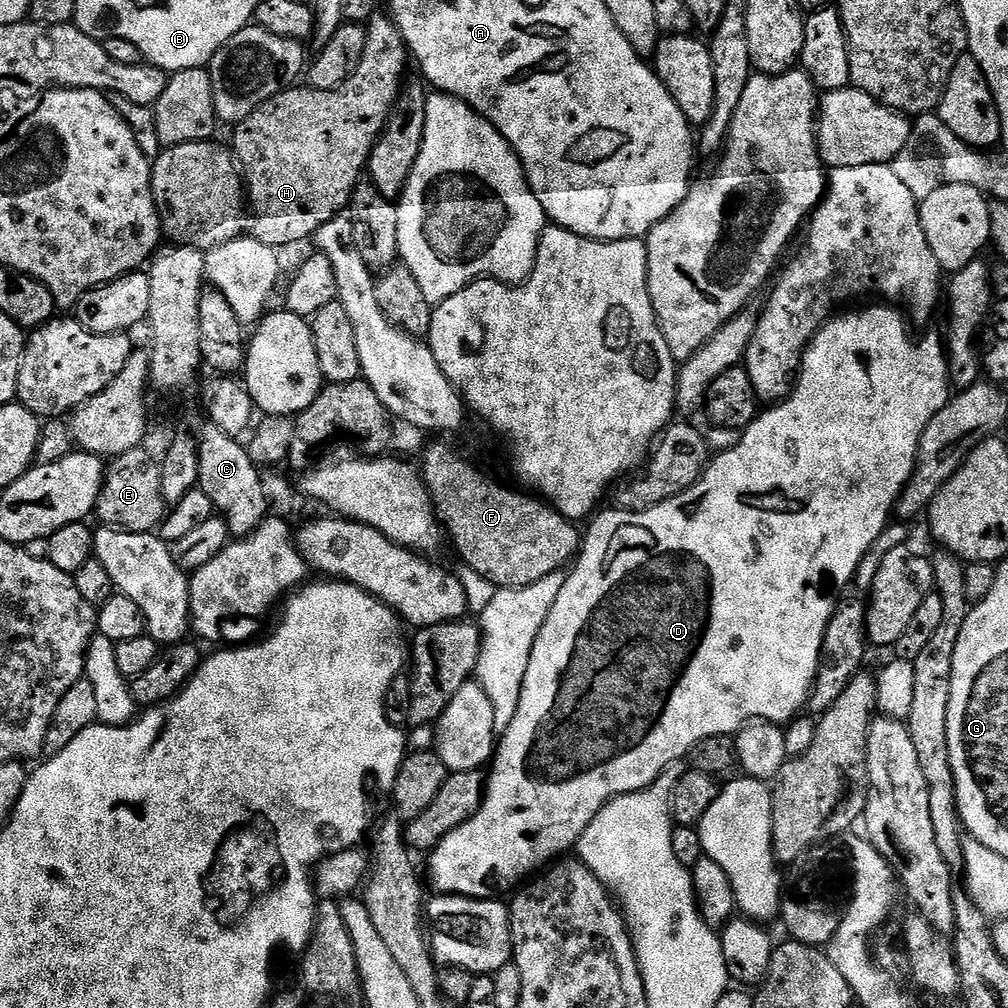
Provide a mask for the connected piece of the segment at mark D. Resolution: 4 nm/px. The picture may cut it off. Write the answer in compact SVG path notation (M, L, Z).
M880 306L880 307L884 307L884 308L864 308L864 309L862 309L862 310L861 310L861 312L848 312L848 313L846 313L846 314L845 314L845 316L840 316L840 315L841 315L841 314L836 314L836 315L833 315L833 317L832 317L832 319L831 319L831 320L829 320L829 321L828 321L828 323L827 323L827 324L823 324L823 325L822 325L822 326L821 326L821 328L820 328L820 329L819 329L819 330L818 330L818 331L817 331L817 332L816 332L816 336L815 336L815 338L813 338L813 340L811 340L811 341L810 341L810 343L808 343L808 349L806 349L806 350L805 350L805 352L804 352L804 359L803 359L803 360L801 360L801 362L800 362L800 370L799 370L799 373L798 373L798 379L797 379L797 380L796 380L796 381L795 381L795 384L794 384L794 391L793 391L793 392L792 392L792 393L791 393L791 395L789 395L789 396L788 396L788 397L787 397L787 398L785 398L785 399L783 399L783 400L781 400L781 401L779 401L779 402L776 402L776 403L773 403L773 404L772 404L772 405L771 405L771 406L768 406L768 407L765 407L765 408L768 408L768 409L766 409L766 410L765 410L765 412L764 412L764 409L763 409L763 411L761 411L761 412L760 412L760 413L759 413L759 415L757 415L757 417L756 417L756 420L755 420L755 422L754 422L754 423L753 423L753 424L752 424L752 425L751 425L751 426L749 426L749 427L748 427L748 428L745 428L745 429L743 429L743 431L741 431L741 433L740 433L740 441L739 441L739 442L738 442L738 444L737 444L737 445L736 445L736 446L734 446L734 448L733 448L733 449L726 449L726 450L724 450L724 451L721 451L721 452L720 452L720 453L719 453L719 454L716 454L716 455L713 455L713 456L712 456L712 457L711 457L711 459L709 459L709 461L708 461L708 463L707 463L707 465L706 465L706 467L705 467L705 469L704 469L704 471L703 471L703 472L701 472L701 474L700 474L700 476L699 476L699 478L697 478L697 480L696 480L696 481L695 481L695 482L693 482L693 483L692 483L692 484L691 484L691 485L690 485L690 486L689 486L689 487L688 487L688 488L687 488L687 489L686 489L686 491L684 491L684 492L683 492L683 493L682 493L682 494L678 494L678 495L677 495L677 496L675 496L675 497L674 497L674 498L670 498L670 499L669 499L669 500L667 500L667 501L666 501L666 502L662 502L662 503L661 503L661 504L659 504L659 505L658 505L658 506L654 506L654 507L653 507L653 508L651 508L651 509L650 509L650 510L646 510L646 511L645 511L645 512L625 512L625 511L623 511L623 510L611 510L611 511L612 511L612 512L604 512L604 513L602 513L602 512L603 512L603 511L601 511L601 512L600 512L600 513L599 513L599 514L596 514L596 515L593 515L593 516L592 516L592 517L591 517L591 520L590 520L590 523L592 523L592 525L590 525L590 526L589 526L589 528L588 528L588 532L587 532L587 528L586 528L586 531L585 531L585 532L584 532L584 533L583 533L583 536L582 536L582 547L581 547L581 549L580 549L580 551L579 551L579 553L578 553L578 555L577 555L577 557L576 557L576 559L575 559L575 561L574 561L574 567L573 567L573 568L572 568L572 569L571 569L571 571L569 571L569 572L568 572L568 573L567 573L567 580L566 580L566 582L565 582L565 585L564 585L564 586L562 586L562 590L561 590L561 593L560 593L560 594L558 594L558 598L557 598L557 601L556 601L556 602L554 602L554 606L553 606L553 608L552 608L552 609L551 609L551 610L550 610L550 612L549 612L549 616L548 616L548 617L547 617L547 618L546 618L546 622L545 622L545 625L544 625L544 626L542 626L542 630L541 630L541 633L540 633L540 634L538 634L538 638L537 638L537 641L536 641L536 642L534 642L534 648L533 648L533 653L532 653L532 655L530 655L530 662L529 662L529 669L528 669L528 670L527 670L527 671L526 671L526 678L525 678L525 681L524 681L524 682L522 682L522 690L521 690L521 698L520 698L520 699L518 699L518 706L517 706L517 713L516 713L516 714L514 714L514 718L513 718L513 721L512 721L512 722L510 722L510 726L509 726L509 728L508 728L508 729L506 729L506 731L505 731L505 732L504 732L504 733L503 733L503 734L502 734L502 735L501 735L501 736L500 736L500 737L499 737L499 740L498 740L498 747L497 747L497 748L496 748L496 749L495 749L495 752L494 752L494 759L493 759L493 760L492 760L492 761L491 761L491 764L490 764L490 769L491 769L491 768L492 768L492 776L491 776L491 772L490 772L490 775L489 775L489 776L488 776L488 777L487 777L487 780L486 780L486 787L485 787L485 790L484 790L484 800L483 800L483 801L482 801L482 803L480 803L480 809L478 809L478 810L477 810L477 811L476 811L476 813L475 813L475 814L473 814L473 816L472 816L472 817L470 817L470 818L469 818L469 819L468 819L468 821L467 821L467 822L466 822L466 823L465 823L465 824L463 824L463 825L462 825L462 826L458 826L458 830L454 830L454 831L453 831L453 832L451 832L451 833L450 833L450 834L446 834L446 838L445 838L445 839L444 839L444 841L442 841L442 842L441 842L441 844L440 844L440 845L439 845L439 846L437 846L437 847L436 847L436 848L434 848L434 849L432 849L432 851L431 851L431 853L430 853L430 855L429 855L429 856L428 856L428 857L427 857L427 860L428 860L428 859L429 859L429 860L428 860L428 876L429 876L429 878L430 878L430 879L432 879L432 884L433 884L433 886L434 886L434 887L436 887L436 889L435 889L435 891L436 891L436 892L437 892L437 893L440 893L440 894L455 894L455 895L458 895L458 896L469 896L469 897L470 897L470 898L474 898L474 899L475 899L475 900L490 900L490 899L493 899L493 898L496 898L496 897L499 897L499 896L500 896L500 895L501 895L501 894L504 894L504 893L500 893L500 892L508 892L508 891L509 891L509 892L508 892L508 893L511 893L511 892L512 892L512 891L513 891L513 889L515 889L515 888L516 888L516 887L517 887L517 885L519 885L519 884L520 884L520 883L521 883L521 882L524 882L524 881L527 881L527 880L528 880L528 879L529 879L529 877L531 877L531 876L532 876L532 875L533 875L533 874L536 874L536 873L539 873L539 872L540 872L540 871L541 871L541 869L543 869L543 868L544 868L544 867L545 867L545 866L548 866L548 865L551 865L551 864L552 864L552 863L553 863L553 861L555 861L555 860L556 860L556 859L557 859L557 857L556 857L556 858L555 858L555 856L556 856L556 855L558 855L558 854L559 854L559 852L568 852L568 851L570 851L570 850L571 850L571 848L572 848L572 851L573 851L573 849L575 849L575 848L576 848L576 847L577 847L577 845L579 845L579 842L580 842L580 835L581 835L581 834L582 834L582 833L583 833L583 832L584 832L584 831L585 831L585 830L586 830L586 826L590 826L590 822L591 822L591 821L592 821L592 819L593 819L593 818L594 818L594 817L596 817L596 815L597 815L597 814L598 814L598 813L599 813L599 812L601 812L601 811L602 811L602 810L603 810L603 809L604 809L604 808L605 808L605 807L606 807L606 806L607 806L607 805L608 805L608 804L609 804L609 803L610 803L610 802L611 802L611 800L616 800L616 799L618 799L618 798L619 798L619 797L620 797L620 796L625 796L625 795L626 795L626 794L630 794L630 793L631 793L631 792L641 792L641 791L642 791L642 790L643 790L643 789L644 789L644 788L649 788L649 786L650 786L650 785L652 785L652 784L653 784L653 782L655 782L655 780L656 780L656 779L657 779L657 778L658 778L658 777L660 777L660 776L661 776L661 775L662 775L662 773L664 773L664 772L665 772L665 771L666 771L666 769L668 769L668 767L670 767L670 765L671 765L671 764L672 764L672 763L674 763L674 762L675 762L675 760L684 760L684 759L685 759L685 757L687 757L687 756L688 756L688 755L689 755L689 753L691 753L691 750L692 750L692 748L693 748L693 746L694 746L694 745L695 745L695 744L697 744L697 743L698 743L698 742L702 742L702 738L710 738L710 737L711 737L711 736L732 736L732 735L733 735L733 734L735 734L735 733L737 733L737 732L739 732L739 731L740 731L740 729L741 729L741 728L743 728L743 727L745 727L745 725L747 725L747 724L748 724L748 723L749 723L749 722L767 722L767 723L769 723L769 724L778 724L778 725L781 725L781 726L784 726L784 725L787 725L787 724L788 724L788 723L789 723L789 722L791 722L791 721L793 721L793 720L795 720L795 719L797 719L797 717L799 717L799 716L800 716L800 715L801 715L801 713L803 713L803 712L800 712L800 711L802 711L802 710L803 710L803 708L804 708L804 703L806 703L806 702L807 702L807 700L808 700L808 695L810 695L810 694L811 694L811 692L812 692L812 688L813 688L813 692L814 692L814 685L815 685L815 684L816 684L816 683L817 683L817 680L818 680L818 673L819 673L819 671L820 671L820 669L821 669L821 667L820 667L820 651L821 651L821 650L822 650L822 642L823 642L823 641L824 641L824 635L825 635L825 634L826 634L826 626L827 626L827 625L828 625L828 623L829 623L829 622L830 622L830 618L831 618L831 617L832 617L832 612L833 612L833 610L835 610L835 608L836 608L836 606L837 606L837 603L838 603L838 595L837 595L837 596L836 596L836 592L835 592L835 588L836 588L836 587L840 587L840 588L844 588L844 587L846 587L846 586L847 586L847 584L849 584L849 585L851 585L851 584L852 584L852 583L853 583L853 581L855 581L855 578L856 578L856 571L857 571L857 570L858 570L858 566L859 566L859 565L860 565L860 563L861 563L861 562L862 562L862 558L863 558L863 557L864 557L864 555L865 555L865 554L866 554L866 550L870 550L870 546L874 546L874 542L878 542L878 534L882 534L882 530L883 530L883 529L884 529L884 528L886 528L886 527L888 527L888 525L889 525L889 523L890 523L890 521L891 521L891 520L892 520L892 519L893 519L893 516L894 516L894 509L895 509L895 508L896 508L896 507L897 507L897 504L898 504L898 501L899 501L899 498L900 498L900 494L901 494L901 492L903 492L903 490L904 490L904 487L905 487L905 486L907 486L907 485L908 485L908 480L909 480L909 479L910 479L910 478L911 478L911 477L912 477L912 472L913 472L913 471L914 471L914 469L915 469L915 468L916 468L916 458L917 458L917 456L919 456L919 455L920 455L920 439L921 439L921 438L922 438L922 434L923 434L923 433L924 433L924 431L925 431L925 430L926 430L926 426L927 426L927 425L928 425L928 423L929 423L929 422L930 422L930 418L931 418L931 417L932 417L932 415L934 415L934 414L935 414L935 412L937 412L937 411L938 411L938 410L942 410L942 409L943 409L943 408L944 408L944 407L945 407L945 406L947 406L947 405L948 405L948 402L949 402L949 399L950 399L950 377L949 377L949 374L948 374L948 353L947 353L947 351L946 351L946 344L945 344L945 341L944 341L944 340L943 340L943 339L941 339L941 337L940 337L940 340L939 340L939 338L938 338L938 337L936 337L936 336L924 336L924 337L922 337L922 338L921 338L921 340L912 340L912 336L911 336L911 334L910 334L910 333L908 333L908 328L909 328L909 329L910 329L910 324L909 324L909 321L908 321L908 320L907 320L907 319L905 319L905 317L904 317L904 316L903 316L903 315L902 315L902 312L901 312L901 309L900 309L900 308L899 308L899 307L896 307L896 306Z

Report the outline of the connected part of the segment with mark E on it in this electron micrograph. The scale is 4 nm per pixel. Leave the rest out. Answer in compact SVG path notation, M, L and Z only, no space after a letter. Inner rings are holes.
M143 447L130 450L126 454L115 457L107 465L104 473L104 485L100 491L100 497L96 503L95 519L100 519L101 525L109 528L120 528L123 532L150 532L155 533L160 527L160 521L166 515L166 505L162 498L162 474L157 457L144 452Z

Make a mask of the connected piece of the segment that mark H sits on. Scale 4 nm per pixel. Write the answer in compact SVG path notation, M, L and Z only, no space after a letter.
M391 15L371 16L366 21L366 46L360 61L356 63L354 74L350 74L342 86L334 90L314 90L307 86L285 88L274 98L262 102L254 114L231 129L230 151L242 173L246 189L246 204L250 209L246 216L246 232L251 239L283 250L287 244L296 244L307 236L309 239L322 225L347 209L352 192L361 183L362 173L368 167L372 147L400 96L408 64L410 68L408 46Z

